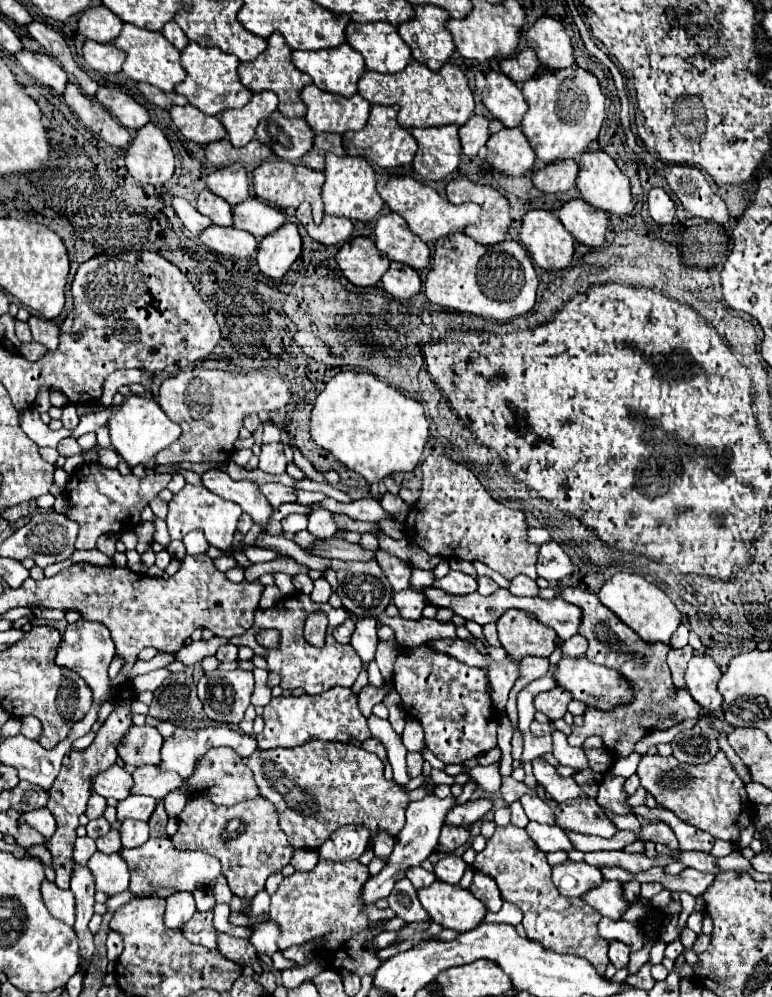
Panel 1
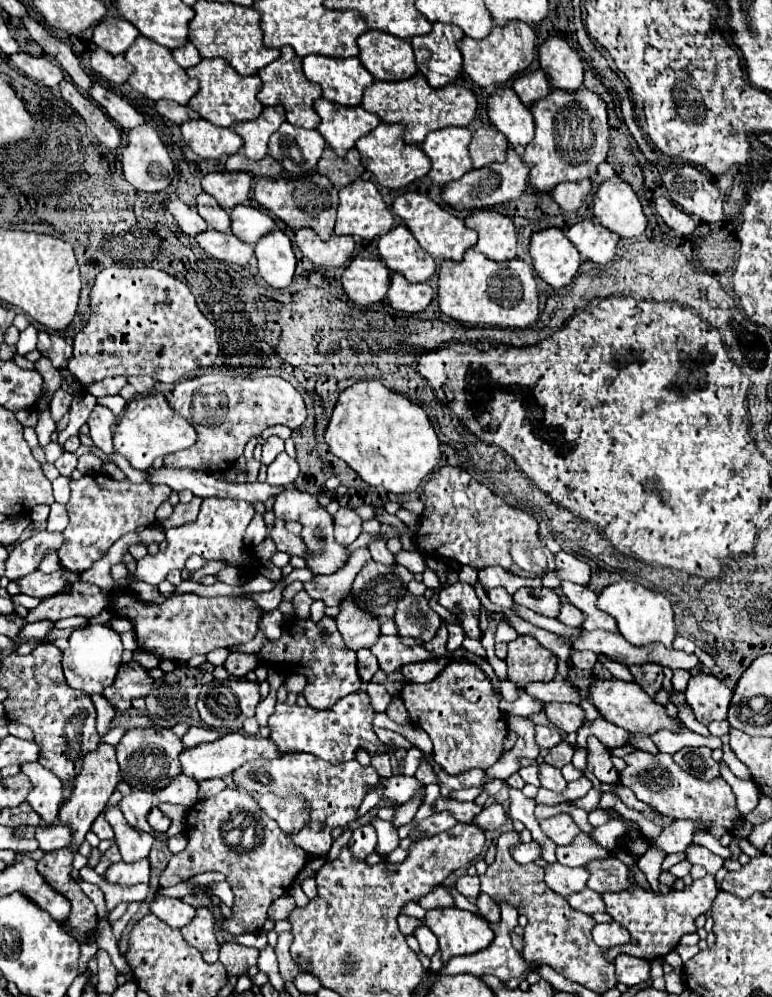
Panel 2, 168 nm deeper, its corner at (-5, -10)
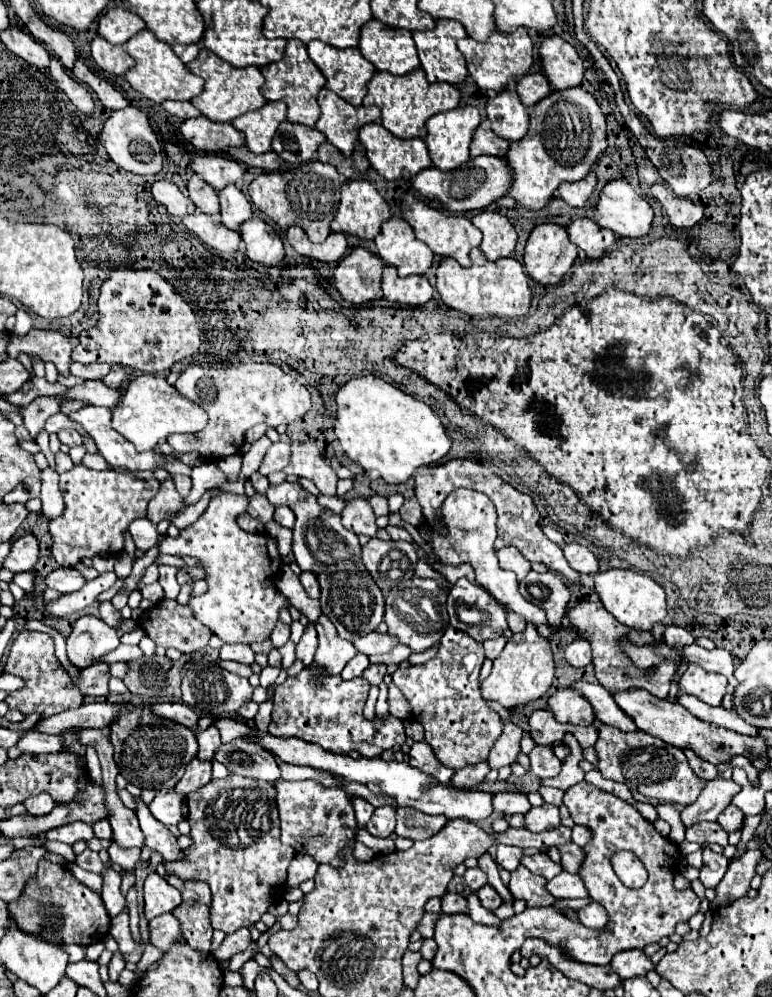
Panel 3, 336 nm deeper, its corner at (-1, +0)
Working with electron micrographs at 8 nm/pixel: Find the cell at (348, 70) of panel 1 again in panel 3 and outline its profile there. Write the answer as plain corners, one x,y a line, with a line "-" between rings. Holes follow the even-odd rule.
310,41
308,55
326,77
326,87
330,91
346,101
354,101
354,105
362,105
366,83
372,79
376,69
356,47
336,49
322,41

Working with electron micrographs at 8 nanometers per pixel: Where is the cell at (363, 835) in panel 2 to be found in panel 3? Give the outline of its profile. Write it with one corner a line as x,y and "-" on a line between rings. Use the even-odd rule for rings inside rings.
354,799
352,801
352,805
354,805
354,811
356,811
356,817
358,817
358,825
366,825
368,821
370,821
370,817
372,817
372,813
374,813
374,807
366,801
366,799

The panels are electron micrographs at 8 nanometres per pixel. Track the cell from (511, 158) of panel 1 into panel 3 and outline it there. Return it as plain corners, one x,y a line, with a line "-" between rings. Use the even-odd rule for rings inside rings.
480,155
470,159
466,165
454,169
454,171
440,171
436,167
428,167
416,177
412,177
414,187
420,191
424,201
438,203
450,213
462,213
462,211
474,211
474,209
484,209
496,199
504,197
510,191
510,181
514,173
510,173
510,165
506,165
506,157
490,157
490,155

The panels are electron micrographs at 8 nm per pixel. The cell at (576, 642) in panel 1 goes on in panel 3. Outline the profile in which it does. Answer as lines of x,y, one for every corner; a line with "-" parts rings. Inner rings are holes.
572,641
566,651
564,651
564,657
566,661
572,665
572,667
586,667
588,663
592,663
592,653
590,653
590,643
588,641

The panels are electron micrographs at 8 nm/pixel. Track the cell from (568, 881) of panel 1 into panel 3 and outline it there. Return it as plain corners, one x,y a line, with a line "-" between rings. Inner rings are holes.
538,853
538,855
532,855
532,857
522,857
520,861
522,865
526,865
532,873
536,875
542,875
544,879
554,879
558,873
562,873
562,863
556,863
552,861
546,853

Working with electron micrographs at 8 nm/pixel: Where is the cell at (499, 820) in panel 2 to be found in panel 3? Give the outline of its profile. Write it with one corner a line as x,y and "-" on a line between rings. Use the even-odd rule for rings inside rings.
496,793
496,795
492,795
492,805
494,805
496,815
526,813
532,807
528,803
526,795
522,795
522,793

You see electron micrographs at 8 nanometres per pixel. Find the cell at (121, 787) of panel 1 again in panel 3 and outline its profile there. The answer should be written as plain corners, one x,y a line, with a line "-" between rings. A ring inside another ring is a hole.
134,797
134,801
136,801
136,815
140,821
140,829
146,837
144,845
158,851
164,857
164,861
182,859
182,851
176,843
176,837
166,829
166,825
162,825
160,821
154,819
154,815
150,813
150,809
142,801
142,797

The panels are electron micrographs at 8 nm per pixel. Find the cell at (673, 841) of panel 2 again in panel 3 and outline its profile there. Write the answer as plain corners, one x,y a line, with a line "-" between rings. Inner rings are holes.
726,779
710,781
702,789
700,797
692,805
684,807
684,811
680,813
684,827
692,827
702,821
716,821
716,817
730,805
732,795
738,791
740,787
734,781
726,781

